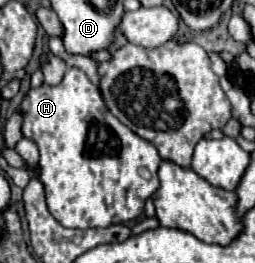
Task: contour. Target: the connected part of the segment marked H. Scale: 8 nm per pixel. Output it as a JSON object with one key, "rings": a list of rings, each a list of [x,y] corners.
{"rings":[[[70,68],[56,86],[42,84],[40,88],[30,88],[20,102],[18,112],[22,114],[22,136],[36,142],[40,150],[38,178],[44,184],[48,210],[64,228],[106,228],[112,224],[126,224],[142,216],[144,202],[160,186],[158,168],[162,158],[152,142],[140,138],[110,114],[100,90],[82,70]]]}

